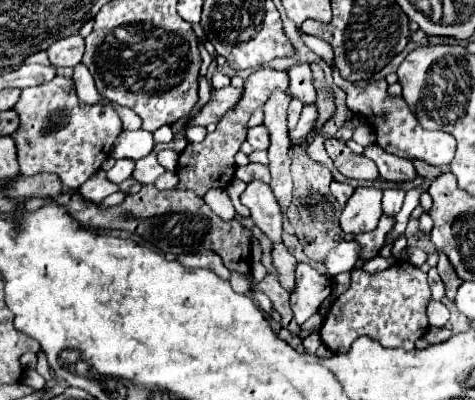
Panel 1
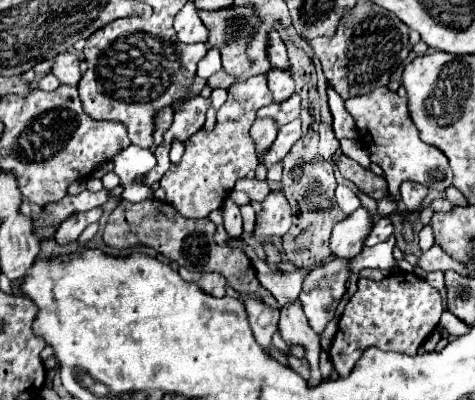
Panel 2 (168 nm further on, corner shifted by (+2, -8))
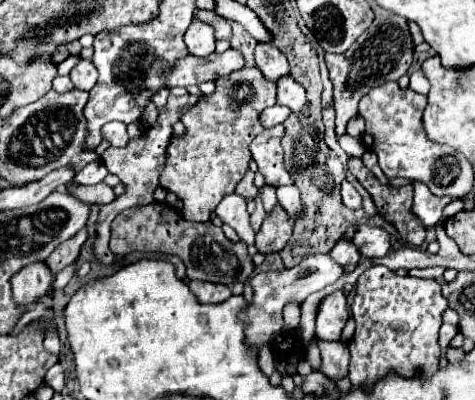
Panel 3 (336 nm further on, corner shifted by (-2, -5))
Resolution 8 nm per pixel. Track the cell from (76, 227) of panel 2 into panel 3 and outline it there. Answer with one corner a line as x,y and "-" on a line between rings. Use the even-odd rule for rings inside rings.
80,229
74,237
70,237
70,239
64,241
64,243
60,243
60,245
52,251
52,255
46,259
46,265
50,267
50,271
52,271
52,273
58,273
58,271
62,271
68,263
72,263
72,261
80,255
80,247
86,243
86,239
88,239
88,231
86,231
86,229

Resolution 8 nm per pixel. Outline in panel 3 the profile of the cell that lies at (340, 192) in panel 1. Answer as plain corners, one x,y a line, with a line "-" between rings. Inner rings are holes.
348,181
342,183
342,201
348,209
362,209
362,197

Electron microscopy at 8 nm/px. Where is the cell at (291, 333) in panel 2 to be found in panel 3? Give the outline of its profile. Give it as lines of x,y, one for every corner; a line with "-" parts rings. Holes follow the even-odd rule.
316,337
316,345
322,355
322,373
330,379
348,375
348,347
340,341
322,341

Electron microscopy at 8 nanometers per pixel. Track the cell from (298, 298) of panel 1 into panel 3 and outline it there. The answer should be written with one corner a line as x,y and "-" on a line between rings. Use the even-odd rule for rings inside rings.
334,291
326,295
316,313
316,335
326,341
338,341
342,327
348,321
346,295
344,291

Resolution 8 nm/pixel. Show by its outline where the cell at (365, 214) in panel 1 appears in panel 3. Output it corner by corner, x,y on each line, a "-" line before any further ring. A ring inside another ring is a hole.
340,237
340,239
336,241
336,245
334,245
334,249
330,251
330,255
332,255
340,265
344,265
344,269
348,269
348,271
352,271
352,269
358,265
358,261
360,261
360,251
358,251
358,247
352,243
352,239
346,239
346,237

